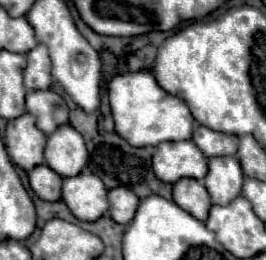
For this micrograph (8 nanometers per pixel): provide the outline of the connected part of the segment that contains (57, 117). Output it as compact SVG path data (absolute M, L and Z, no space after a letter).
M51 89L27 93L27 111L37 119L37 127L47 135L69 121L67 103Z

